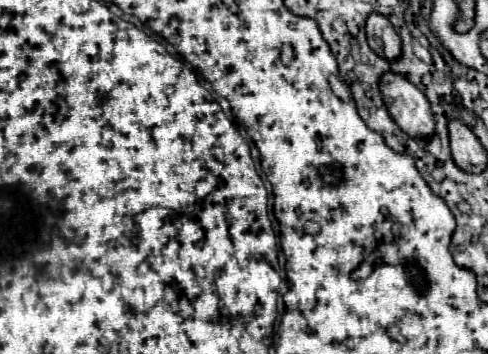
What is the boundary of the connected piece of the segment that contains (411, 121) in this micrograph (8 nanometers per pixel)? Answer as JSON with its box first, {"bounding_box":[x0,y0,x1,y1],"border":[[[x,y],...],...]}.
{"bounding_box":[380,73,434,139],"border":[[[386,73],[380,81],[380,91],[390,117],[396,125],[414,139],[428,139],[434,135],[434,117],[426,95],[416,89],[402,75]]]}

